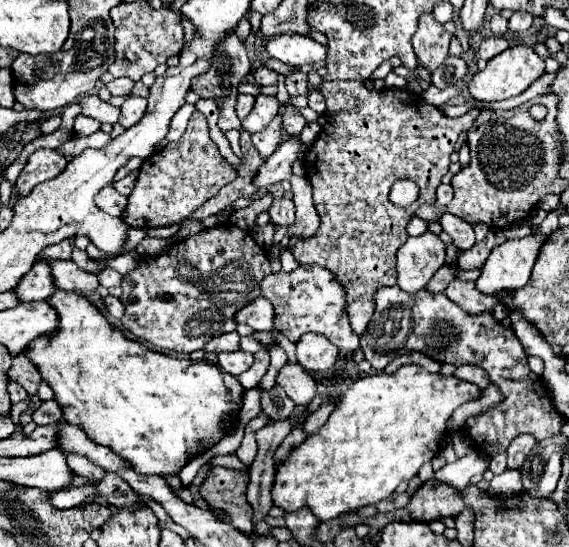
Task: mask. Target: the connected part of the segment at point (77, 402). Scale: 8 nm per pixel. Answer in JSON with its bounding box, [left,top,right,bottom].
[25,290,243,474]

